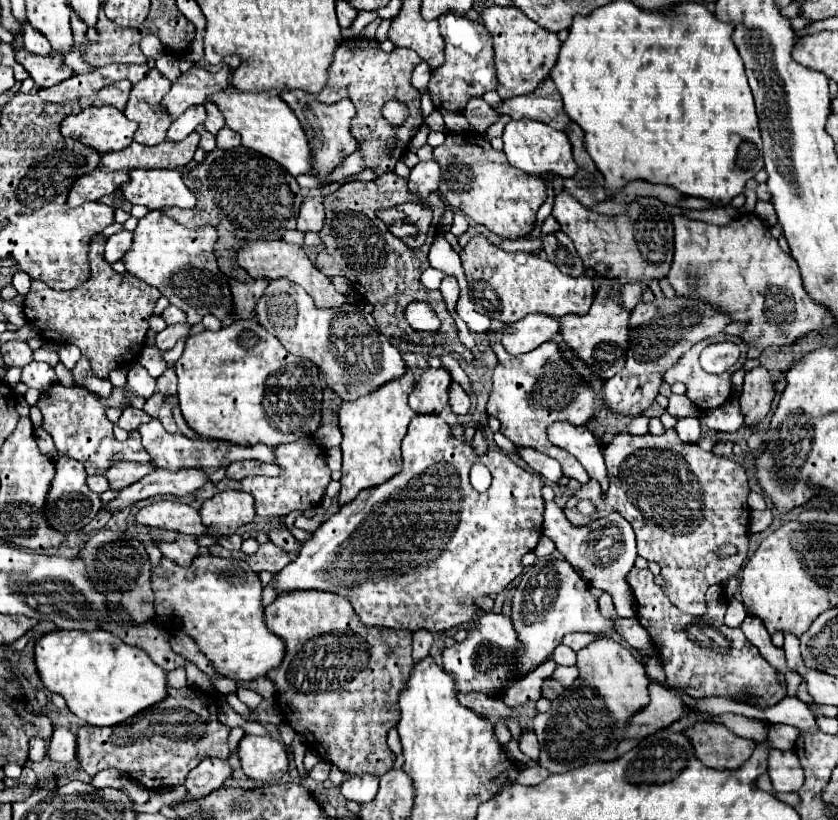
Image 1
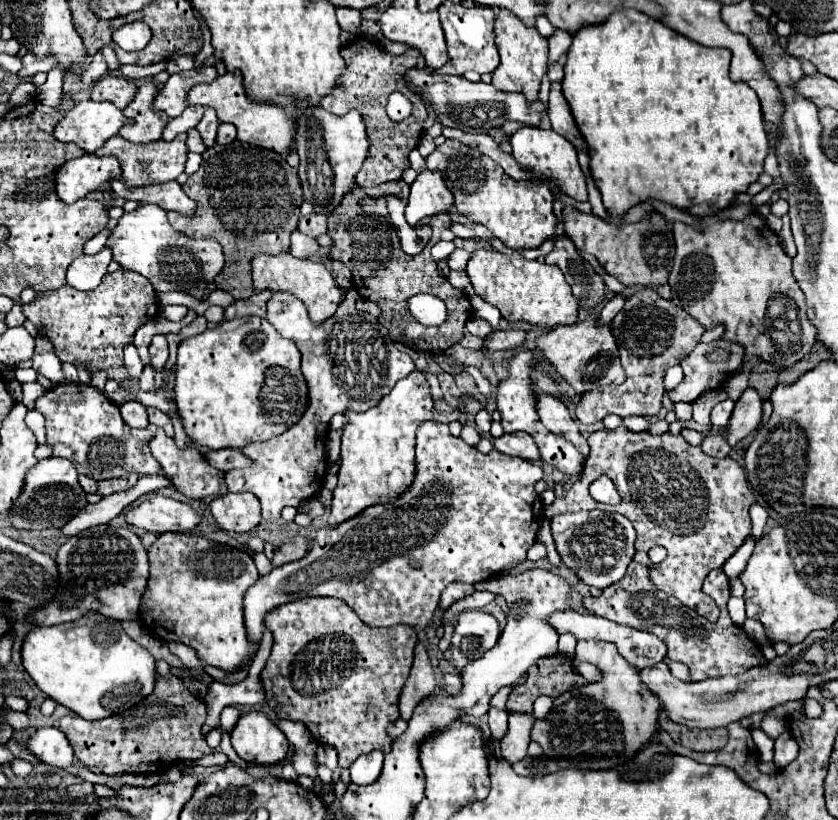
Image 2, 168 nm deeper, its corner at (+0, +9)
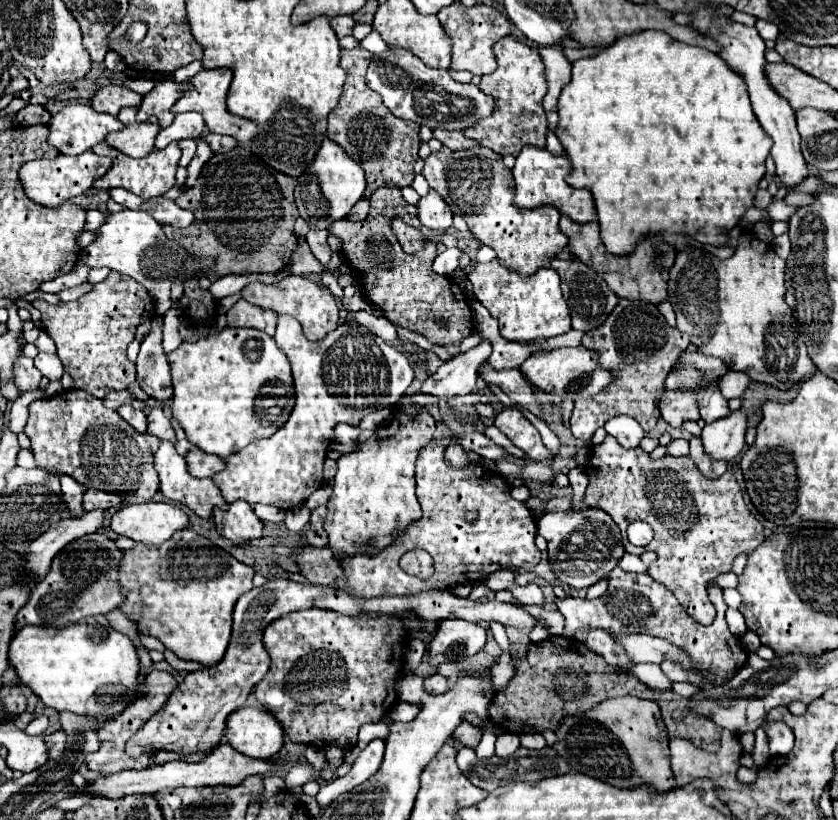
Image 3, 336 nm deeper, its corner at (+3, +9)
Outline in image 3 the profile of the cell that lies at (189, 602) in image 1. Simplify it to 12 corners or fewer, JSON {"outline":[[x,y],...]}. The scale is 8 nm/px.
{"outline":[[185,528],[123,552],[119,610],[215,666],[251,566]]}

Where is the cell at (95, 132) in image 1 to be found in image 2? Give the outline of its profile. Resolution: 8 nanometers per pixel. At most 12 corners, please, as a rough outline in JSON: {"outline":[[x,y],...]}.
{"outline":[[78,102],[54,128],[96,152],[128,122],[110,102]]}

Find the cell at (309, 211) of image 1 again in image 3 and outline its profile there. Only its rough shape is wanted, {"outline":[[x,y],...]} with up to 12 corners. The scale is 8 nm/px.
{"outline":[[327,230],[307,234],[313,256],[323,266],[333,254],[327,244]]}

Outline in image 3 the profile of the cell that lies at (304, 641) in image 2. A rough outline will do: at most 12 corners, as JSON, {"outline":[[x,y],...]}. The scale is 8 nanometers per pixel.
{"outline":[[297,610],[253,692],[295,744],[357,744],[397,702],[395,616]]}

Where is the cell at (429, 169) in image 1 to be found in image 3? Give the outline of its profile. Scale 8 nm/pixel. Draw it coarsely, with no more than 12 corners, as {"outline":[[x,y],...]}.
{"outline":[[435,190],[419,200],[419,220],[435,232],[451,228],[451,208]]}

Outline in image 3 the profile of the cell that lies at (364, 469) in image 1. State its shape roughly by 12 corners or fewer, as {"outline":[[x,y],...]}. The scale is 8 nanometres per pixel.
{"outline":[[403,410],[337,460],[323,528],[375,556],[419,520],[415,460],[433,440]]}

